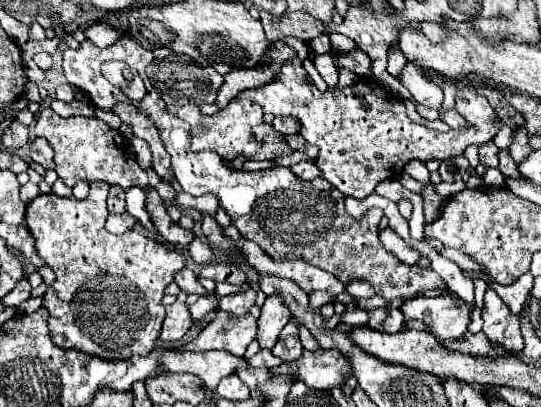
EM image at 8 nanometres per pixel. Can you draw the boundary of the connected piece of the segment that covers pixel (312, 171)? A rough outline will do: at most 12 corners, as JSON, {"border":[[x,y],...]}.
{"border":[[315,161],[291,165],[291,171],[305,181],[321,175]]}

